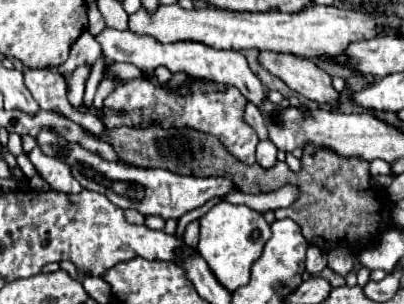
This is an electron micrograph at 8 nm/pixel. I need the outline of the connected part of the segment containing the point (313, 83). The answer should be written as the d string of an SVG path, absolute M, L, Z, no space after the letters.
M259 51L257 61L263 69L287 83L289 89L317 103L335 103L337 91L331 85L331 77L319 69L313 61L301 59L289 53Z

